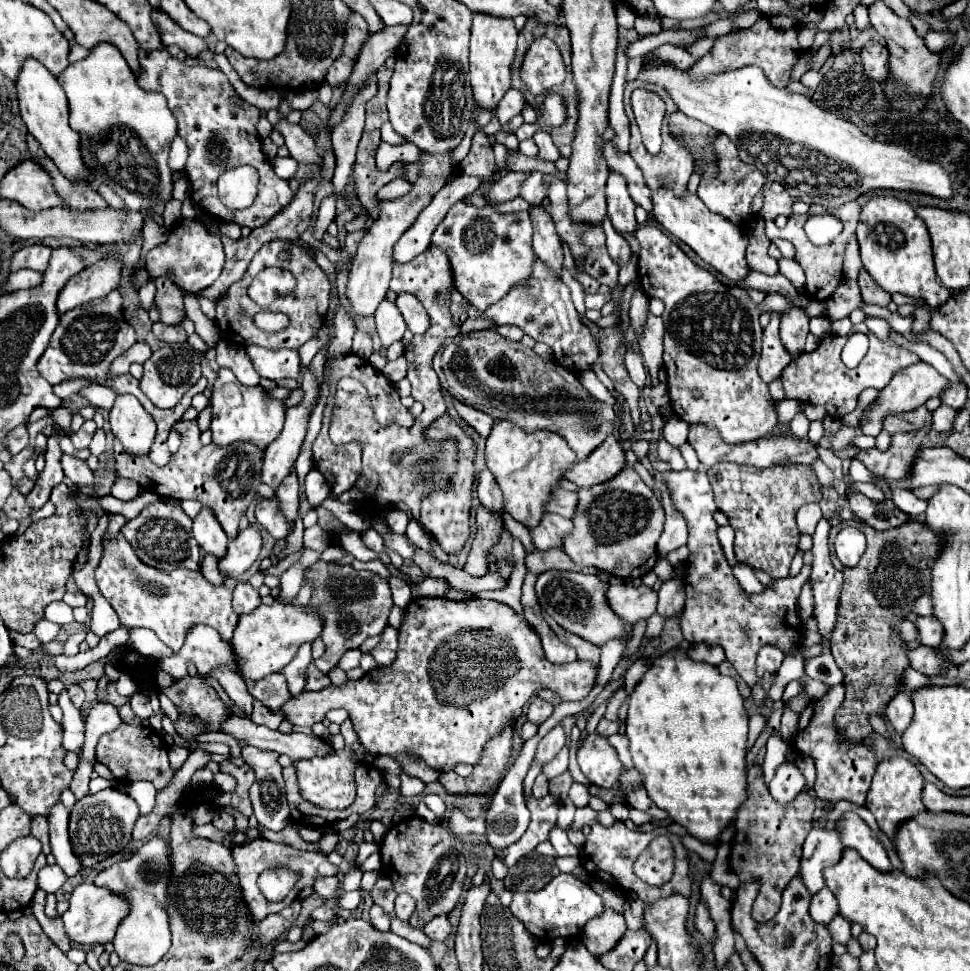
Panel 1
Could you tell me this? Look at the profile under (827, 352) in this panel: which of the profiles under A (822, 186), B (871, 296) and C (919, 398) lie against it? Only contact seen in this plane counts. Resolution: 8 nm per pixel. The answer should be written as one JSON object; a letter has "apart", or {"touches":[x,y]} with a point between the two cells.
{"A":"apart","B":"apart","C":{"touches":[899,371]}}

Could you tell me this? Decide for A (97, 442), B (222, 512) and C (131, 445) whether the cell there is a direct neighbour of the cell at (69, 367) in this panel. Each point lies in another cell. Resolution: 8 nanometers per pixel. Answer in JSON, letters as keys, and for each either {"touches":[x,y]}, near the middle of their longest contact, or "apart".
{"A":"apart","B":{"touches":[159,465]},"C":{"touches":[147,412]}}

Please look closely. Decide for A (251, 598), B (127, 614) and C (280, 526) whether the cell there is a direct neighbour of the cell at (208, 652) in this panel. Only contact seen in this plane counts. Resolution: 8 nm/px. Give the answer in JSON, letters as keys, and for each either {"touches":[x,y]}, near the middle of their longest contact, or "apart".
{"A":"apart","B":{"touches":[206,625]},"C":"apart"}

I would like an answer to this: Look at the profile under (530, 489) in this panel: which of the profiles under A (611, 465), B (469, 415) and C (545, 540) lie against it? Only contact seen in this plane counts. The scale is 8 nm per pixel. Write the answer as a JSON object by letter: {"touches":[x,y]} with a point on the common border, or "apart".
{"A":{"touches":[570,470]},"B":{"touches":[491,429]},"C":{"touches":[539,521]}}

